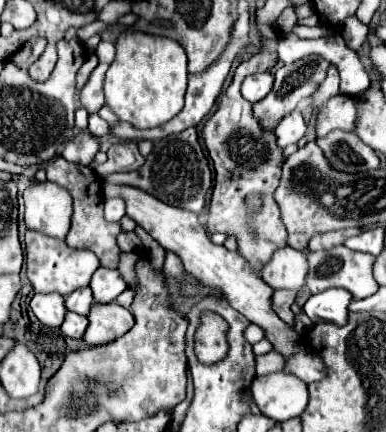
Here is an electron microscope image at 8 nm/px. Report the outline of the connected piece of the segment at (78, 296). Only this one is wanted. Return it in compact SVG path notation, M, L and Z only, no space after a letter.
M79 288L79 290L71 292L71 294L65 298L65 306L67 306L67 310L77 312L77 314L81 314L81 316L87 316L87 314L89 314L91 304L93 304L91 288Z

